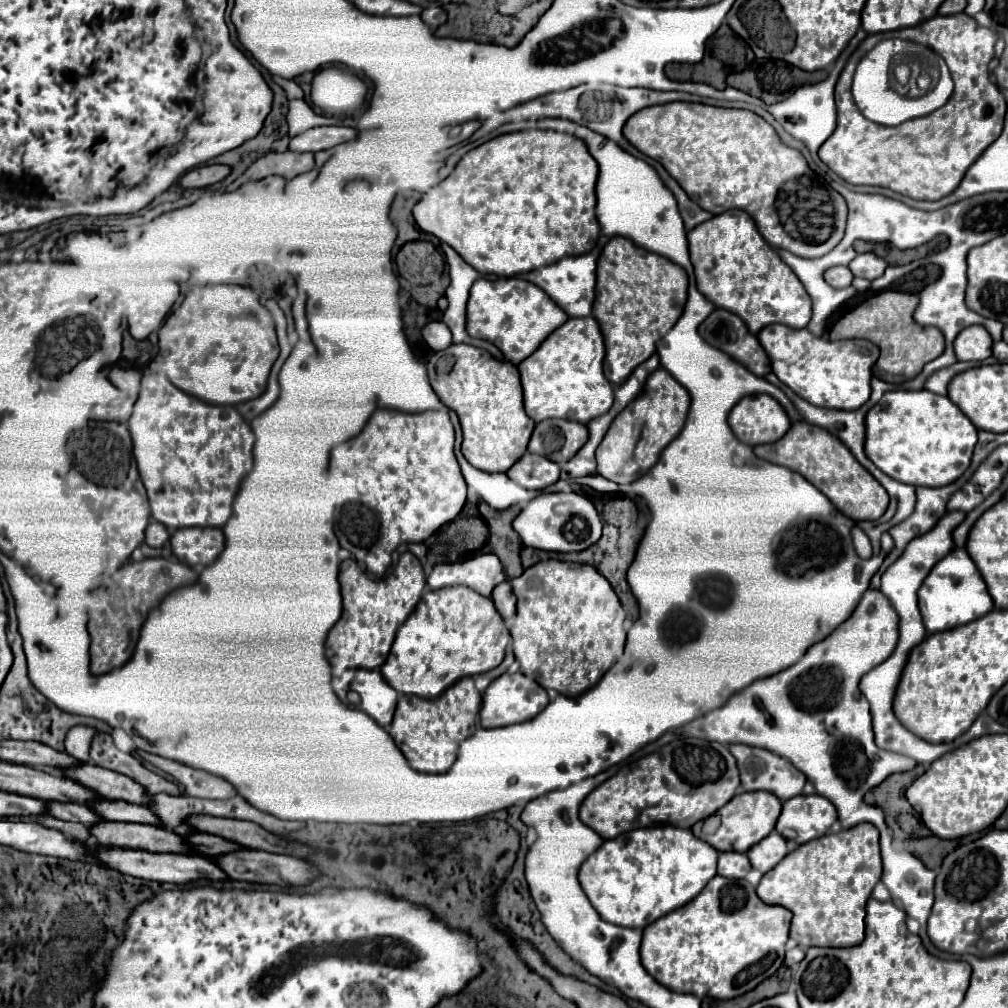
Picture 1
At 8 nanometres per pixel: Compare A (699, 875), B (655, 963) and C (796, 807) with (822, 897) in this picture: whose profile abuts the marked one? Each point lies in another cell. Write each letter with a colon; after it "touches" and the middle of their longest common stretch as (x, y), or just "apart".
A: apart
B: touches (784, 907)
C: touches (812, 839)

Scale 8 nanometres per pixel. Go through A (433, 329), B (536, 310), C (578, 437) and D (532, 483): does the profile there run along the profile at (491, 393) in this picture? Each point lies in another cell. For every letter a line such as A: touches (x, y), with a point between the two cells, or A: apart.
A: touches (444, 348)
B: touches (510, 361)
C: touches (530, 436)
D: touches (516, 460)

